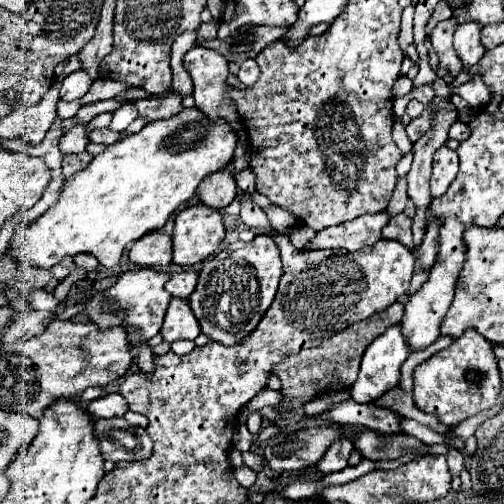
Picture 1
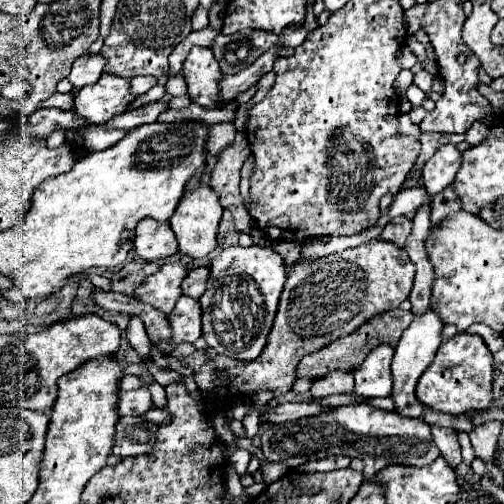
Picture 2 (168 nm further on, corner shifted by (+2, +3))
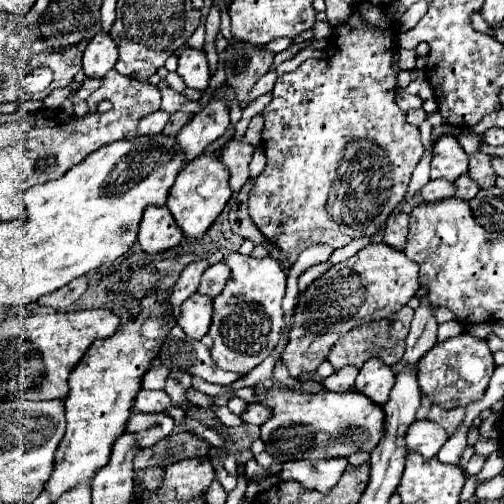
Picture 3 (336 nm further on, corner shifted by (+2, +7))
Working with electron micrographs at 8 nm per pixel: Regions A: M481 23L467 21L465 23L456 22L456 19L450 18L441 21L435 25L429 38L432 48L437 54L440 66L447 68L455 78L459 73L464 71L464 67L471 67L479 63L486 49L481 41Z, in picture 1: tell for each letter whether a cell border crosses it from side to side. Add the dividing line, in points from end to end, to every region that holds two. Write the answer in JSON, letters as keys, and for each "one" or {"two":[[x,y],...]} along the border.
{"A":{"two":[[459,24],[452,34],[452,45],[464,66]]}}

